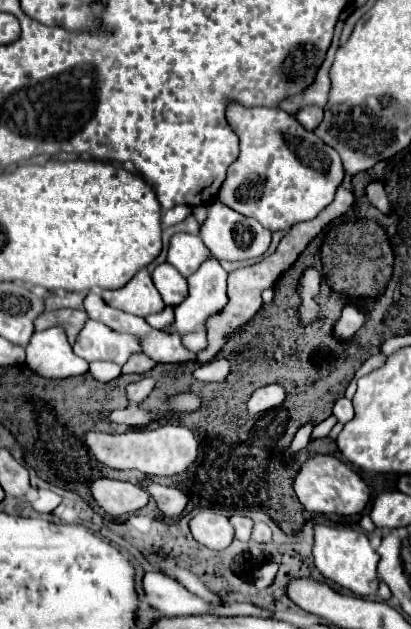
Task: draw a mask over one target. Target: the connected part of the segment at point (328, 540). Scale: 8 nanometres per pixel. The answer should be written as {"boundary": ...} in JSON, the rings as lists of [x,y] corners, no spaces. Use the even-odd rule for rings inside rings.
{"boundary":[[[314,525],[314,539],[314,565],[326,579],[360,597],[370,597],[378,591],[378,553],[372,549],[366,533],[346,525]]]}

